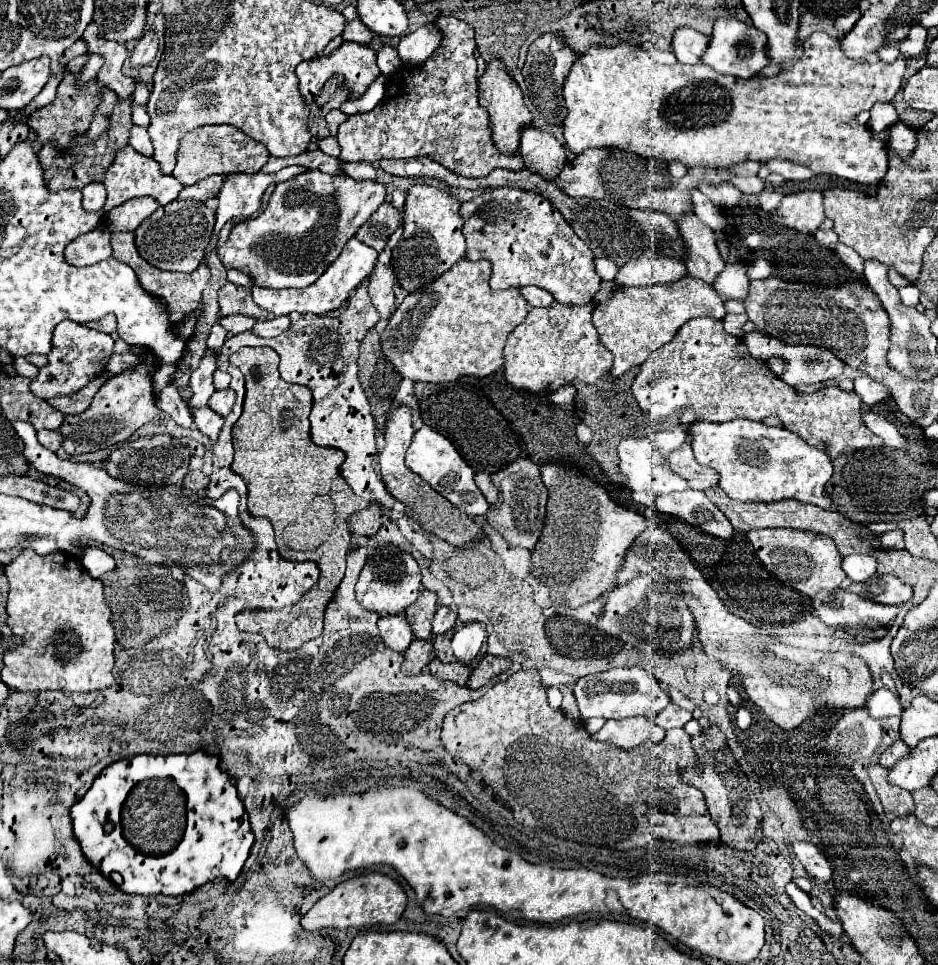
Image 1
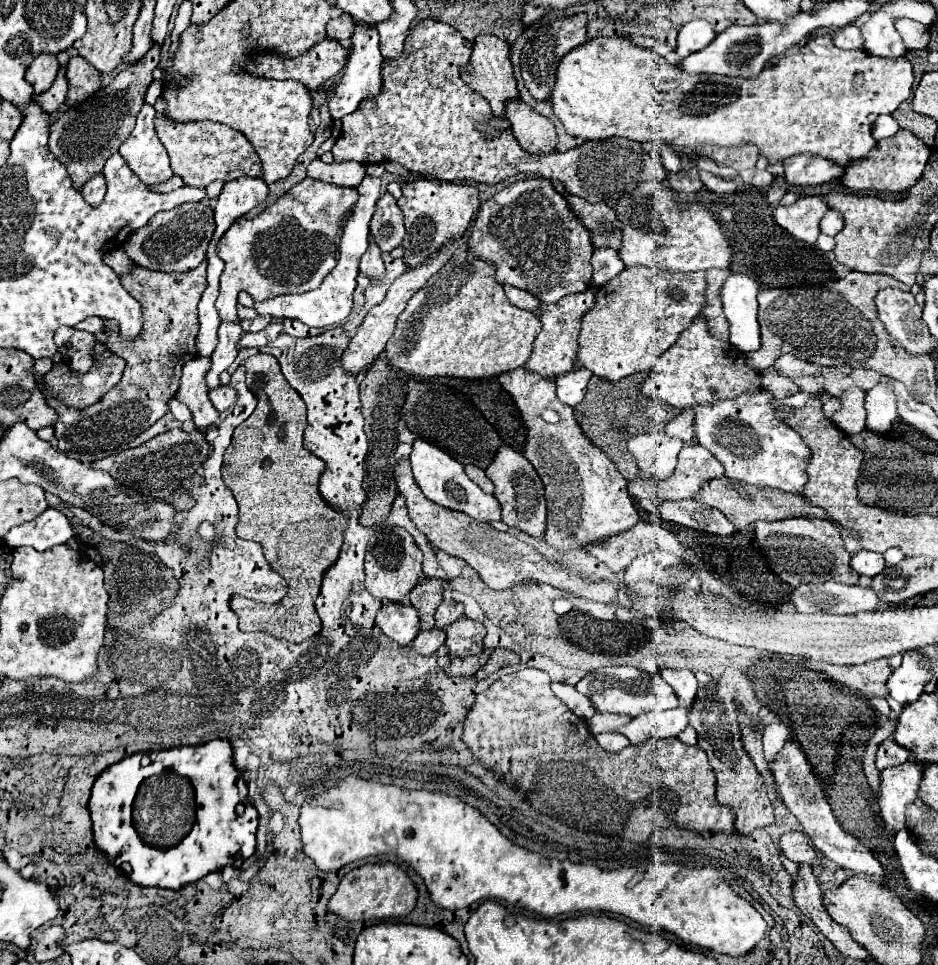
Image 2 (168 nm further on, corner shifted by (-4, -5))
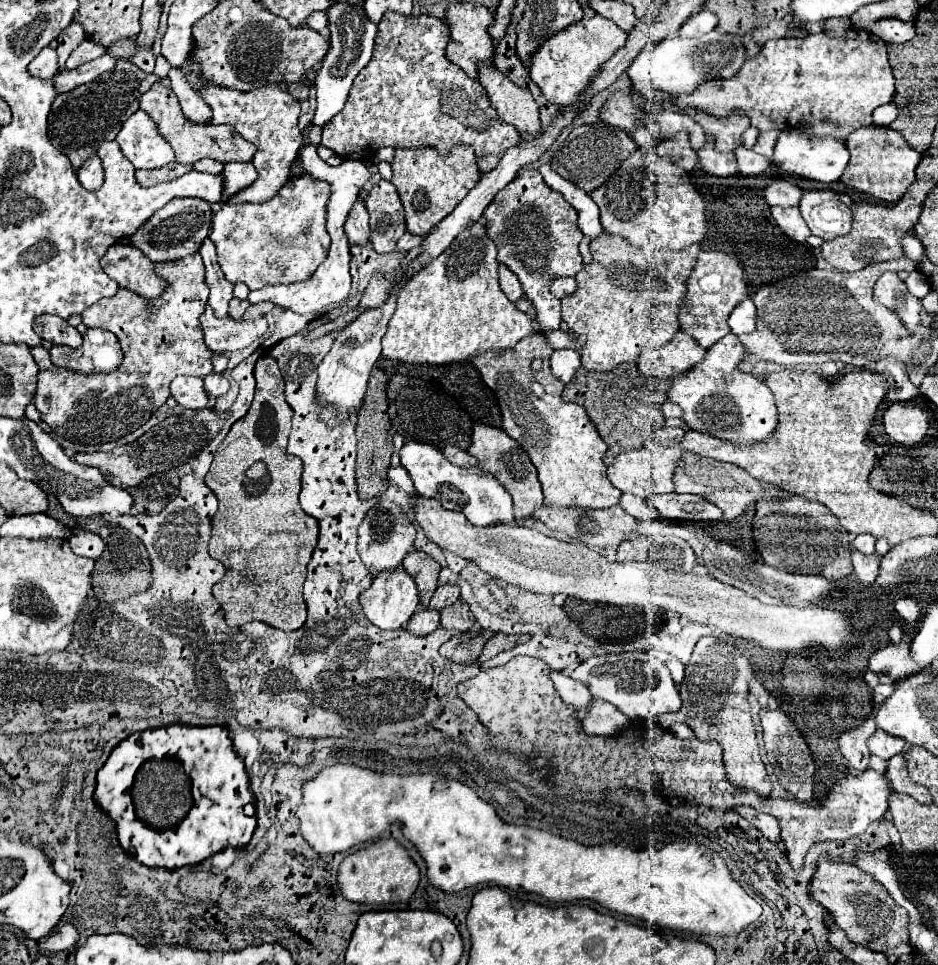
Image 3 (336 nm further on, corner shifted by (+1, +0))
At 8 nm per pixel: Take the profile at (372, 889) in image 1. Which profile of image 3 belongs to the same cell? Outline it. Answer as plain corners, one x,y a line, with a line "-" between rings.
379,840
349,854
341,862
339,876
337,876
339,892
347,900
371,908
405,904
417,890
417,884
419,884
419,868
413,864
407,850
399,846
395,840

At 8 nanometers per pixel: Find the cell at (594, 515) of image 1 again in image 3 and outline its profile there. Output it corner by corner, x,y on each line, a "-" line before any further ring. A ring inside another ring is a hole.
535,334
535,336
527,336
525,340
521,340
513,350
507,350
501,354
485,352
485,354
473,358
473,364
481,372
485,384
497,394
501,418
503,418
503,430
523,446
523,450
531,458
533,466
537,468
539,482
541,482
543,494
545,494
545,504
551,508
553,506
561,506
561,508
567,508
567,506
613,508
619,504
621,492
607,478
607,466
603,462
603,456
607,452
607,444
597,434
597,430
591,424
591,420
587,418
583,406
561,400
563,384
557,382
549,370
551,352
553,352
553,348
543,340
543,336
-
535,358
539,358
543,362
543,368
539,372
533,373
531,372
531,362

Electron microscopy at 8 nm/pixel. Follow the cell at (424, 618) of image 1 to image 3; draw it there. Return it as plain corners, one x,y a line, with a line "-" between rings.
411,552
411,554
403,560
403,568
407,570
407,574
411,574
411,578
413,578
415,584
417,584
421,606
427,608
433,592
435,592
437,586
439,586
437,578
439,578
441,566
439,566
431,556
427,556
427,554
423,554
423,552

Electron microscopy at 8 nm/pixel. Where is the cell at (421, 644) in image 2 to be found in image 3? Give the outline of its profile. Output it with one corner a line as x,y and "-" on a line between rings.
421,608
411,616
411,622
407,624
407,630
415,636
429,636
439,628
439,612

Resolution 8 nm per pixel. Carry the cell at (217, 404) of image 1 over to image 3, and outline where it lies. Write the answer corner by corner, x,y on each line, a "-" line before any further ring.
209,374
209,376
205,376
203,380
205,380
205,392
207,392
211,398
225,396
227,390
229,390
229,380
227,380
223,374

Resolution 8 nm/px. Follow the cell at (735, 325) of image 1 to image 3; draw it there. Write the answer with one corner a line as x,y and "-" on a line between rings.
699,252
697,264
687,280
687,296
679,310
681,330
693,336
703,348
713,346
717,340
729,334
727,318
739,300
743,300
743,294
747,294
745,276
735,258
723,252

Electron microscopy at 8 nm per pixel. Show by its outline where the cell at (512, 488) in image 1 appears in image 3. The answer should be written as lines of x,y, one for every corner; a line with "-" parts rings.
475,424
469,454
477,458
479,468
483,472
495,476
499,480
499,484
511,494
513,508
515,508
515,522
521,522
525,518
533,518
535,508
541,508
541,504
543,504
543,492
541,492
541,484
537,480
537,470
531,464
527,452
521,448
521,444
515,442
513,438
509,438
499,428

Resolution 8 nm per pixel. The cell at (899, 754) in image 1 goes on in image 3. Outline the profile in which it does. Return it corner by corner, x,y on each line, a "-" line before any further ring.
877,730
877,732
867,740
867,746
869,746
871,756
877,756
877,758
881,758
881,760
889,760
891,756
903,752
905,740
901,740
901,738
897,738
897,736
889,736
889,734
883,732
883,730

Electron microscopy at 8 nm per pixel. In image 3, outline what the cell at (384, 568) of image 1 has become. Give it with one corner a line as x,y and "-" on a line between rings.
379,502
379,506
375,506
367,512
365,520
359,526
357,550
359,550
359,556
361,556
363,564
367,566
367,570
377,574
377,572
401,568
403,558
407,556
407,552
413,550
413,542
415,542
415,526
407,520
403,510
397,504

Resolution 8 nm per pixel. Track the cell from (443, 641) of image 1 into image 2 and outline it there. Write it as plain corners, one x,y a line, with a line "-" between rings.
464,617
464,619
458,619
456,623
448,625
444,631
446,631
448,653
452,653
456,657
476,655
476,653
480,653
480,649
484,649
482,639
486,635
486,627
478,621

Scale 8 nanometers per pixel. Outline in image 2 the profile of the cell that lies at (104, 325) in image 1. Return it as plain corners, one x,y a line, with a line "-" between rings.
90,317
90,319
84,319
82,323
78,323
76,327
82,331
88,331
88,333
100,333
102,331
102,319

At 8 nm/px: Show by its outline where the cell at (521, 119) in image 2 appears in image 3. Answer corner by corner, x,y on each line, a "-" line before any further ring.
479,64
479,82
487,90
489,102
501,120
513,124
521,134
537,136
541,132
539,106
529,90
515,86
497,68
485,64

